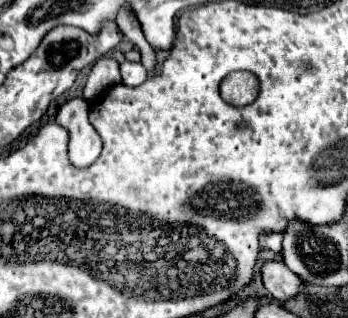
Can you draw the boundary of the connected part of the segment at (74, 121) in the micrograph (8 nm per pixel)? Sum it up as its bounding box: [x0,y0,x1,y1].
[56,98,102,166]

